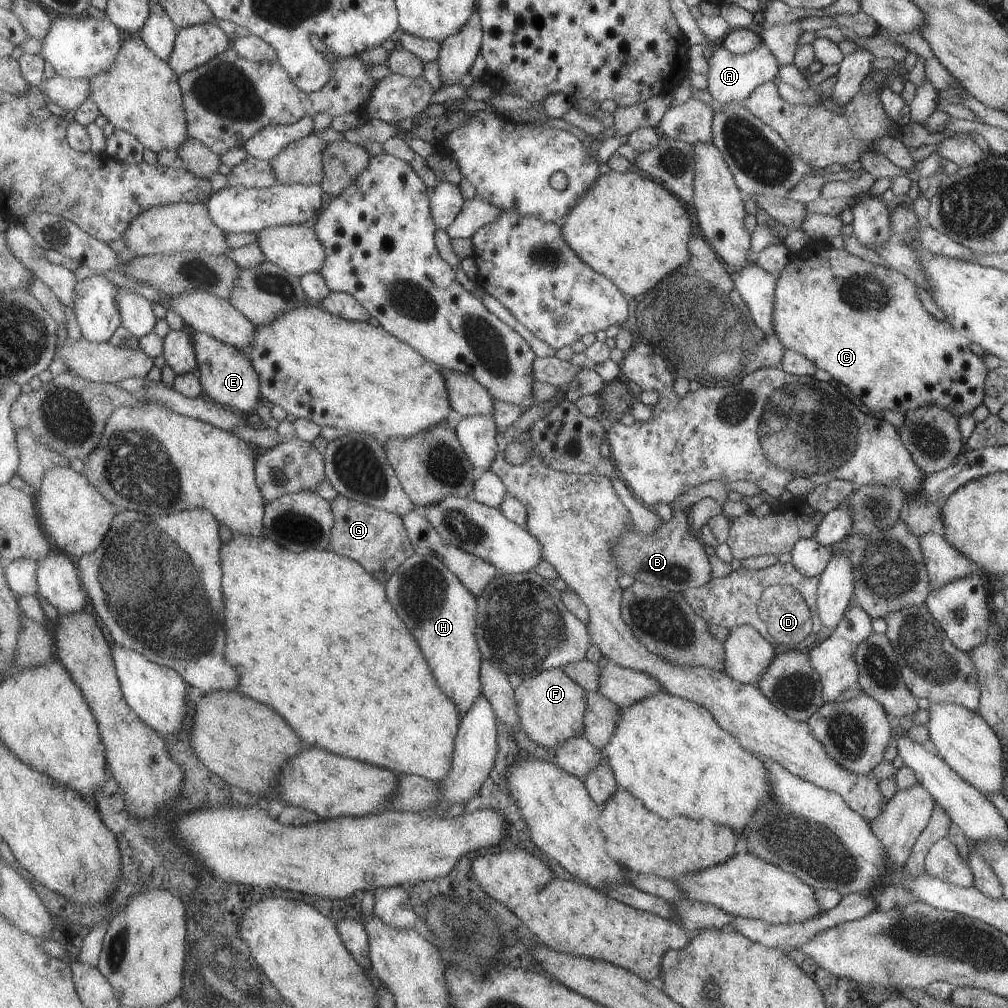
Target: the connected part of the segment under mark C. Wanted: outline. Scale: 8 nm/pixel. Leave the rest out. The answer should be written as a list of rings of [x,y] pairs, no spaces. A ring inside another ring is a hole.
[[[811,239],[800,251],[790,253],[787,264],[781,268],[780,274],[776,277],[772,315],[773,333],[776,334],[785,349],[805,356],[809,362],[815,364],[816,368],[828,372],[833,380],[847,386],[871,412],[881,412],[881,410],[887,409],[903,415],[903,412],[907,412],[907,410],[915,410],[919,406],[935,404],[935,406],[947,410],[949,414],[953,414],[958,418],[970,414],[976,406],[982,404],[985,374],[987,374],[988,370],[985,369],[981,357],[967,348],[967,344],[970,342],[957,333],[945,320],[940,321],[933,318],[917,297],[914,283],[904,274],[891,267],[876,265],[855,257],[846,252],[844,248],[841,248],[841,250],[833,249],[826,245],[822,239]]]

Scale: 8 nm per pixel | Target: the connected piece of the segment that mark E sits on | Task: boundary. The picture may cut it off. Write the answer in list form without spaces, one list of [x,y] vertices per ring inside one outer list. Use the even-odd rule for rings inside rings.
[[[207,332],[193,333],[193,340],[198,358],[199,378],[202,380],[204,394],[213,401],[236,412],[247,412],[258,407],[262,392],[260,378],[252,360],[237,347],[225,344]]]

